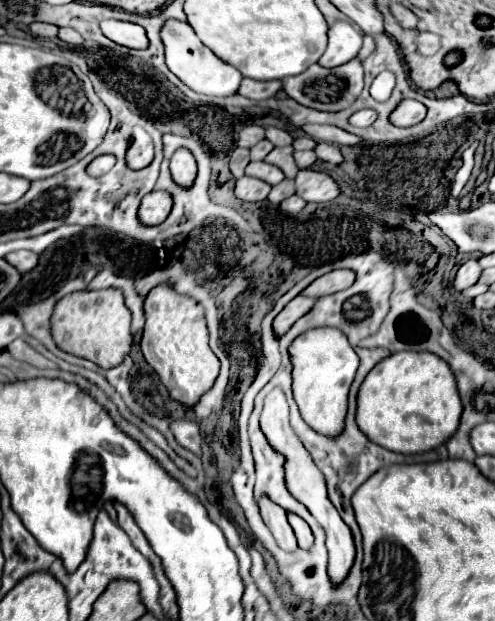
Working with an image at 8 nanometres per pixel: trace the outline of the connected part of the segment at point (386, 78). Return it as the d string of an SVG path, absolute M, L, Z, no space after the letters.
M384 71L384 73L380 73L380 75L374 79L374 83L372 83L372 87L370 87L370 95L372 95L376 101L388 101L390 95L392 95L394 85L396 85L396 77L394 77L390 71Z

